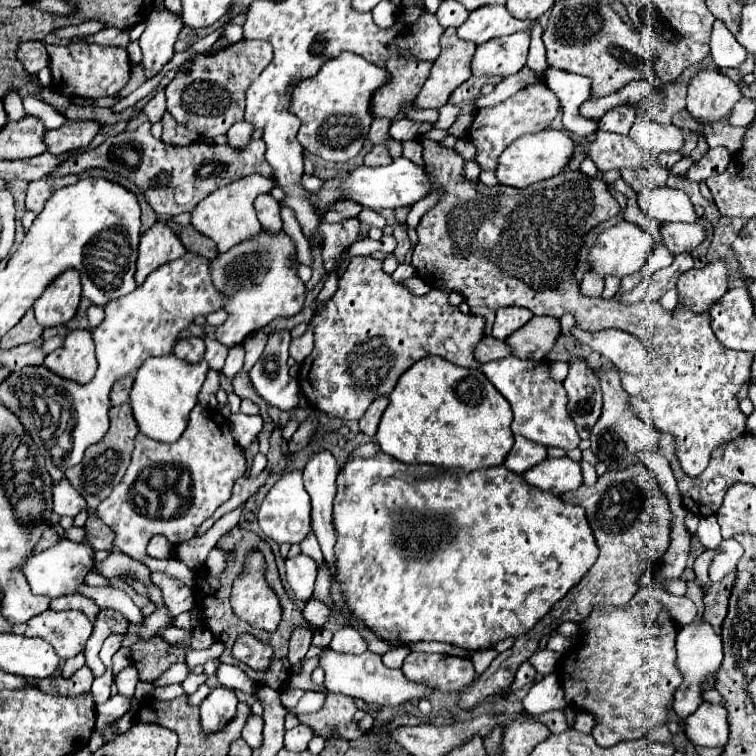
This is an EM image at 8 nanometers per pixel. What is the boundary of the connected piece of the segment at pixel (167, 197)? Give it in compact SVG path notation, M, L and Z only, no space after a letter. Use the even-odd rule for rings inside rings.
M150 122L140 124L136 130L124 130L118 136L106 138L98 148L84 150L66 160L60 168L54 170L56 176L68 174L82 174L90 168L104 168L114 170L120 176L130 178L146 196L146 202L152 206L156 216L176 216L182 212L192 212L194 206L212 194L214 190L244 178L248 174L260 174L272 178L272 168L264 158L264 140L252 140L244 150L234 150L230 146L216 146L216 144L188 144L188 146L172 146L152 138ZM192 178L192 206L186 198L188 184Z

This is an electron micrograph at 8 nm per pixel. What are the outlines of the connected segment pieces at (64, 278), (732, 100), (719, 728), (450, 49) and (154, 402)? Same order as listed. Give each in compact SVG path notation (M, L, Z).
M68 268L68 272L62 272L48 284L46 292L40 294L40 298L34 302L34 312L38 324L46 326L62 326L68 320L74 318L76 308L80 304L80 274L74 268Z
M704 68L690 78L686 108L700 122L714 122L724 118L740 98L738 84L718 68Z
M702 702L692 716L684 720L684 734L692 746L726 746L728 712L722 704Z
M448 28L440 36L440 46L442 52L438 60L432 66L432 72L422 86L420 94L412 102L414 108L426 110L426 108L440 108L448 102L450 94L472 76L470 72L470 60L474 56L476 46L460 40L456 36L454 28Z
M174 354L148 358L140 366L130 392L130 408L138 424L138 430L144 436L158 442L176 442L186 428L190 410L198 402L198 392L202 388L206 372L208 372L206 360L190 364L190 362L178 360Z

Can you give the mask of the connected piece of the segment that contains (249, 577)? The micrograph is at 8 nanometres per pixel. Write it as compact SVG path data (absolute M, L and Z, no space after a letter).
M252 552L246 562L244 572L232 586L230 606L240 620L272 634L282 618L280 602L264 580L264 558L260 552Z

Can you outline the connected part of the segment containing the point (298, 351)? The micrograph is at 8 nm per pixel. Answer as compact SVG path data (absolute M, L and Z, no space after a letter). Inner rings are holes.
M308 324L306 334L300 336L300 338L294 338L290 342L290 357L297 363L303 363L308 354L312 352L312 348L314 348L314 332L312 332L312 324Z

